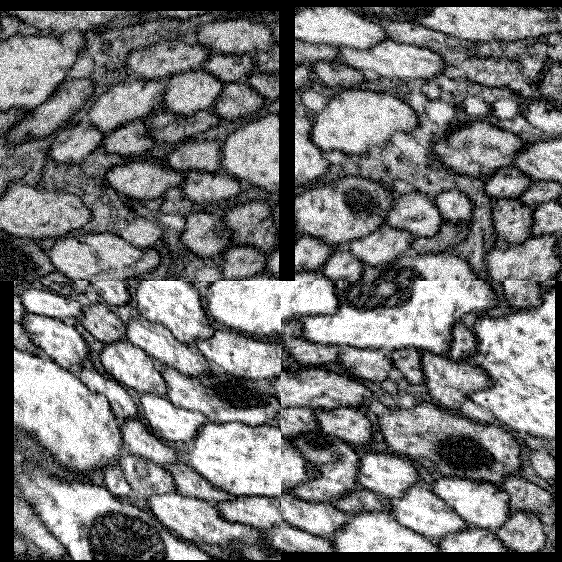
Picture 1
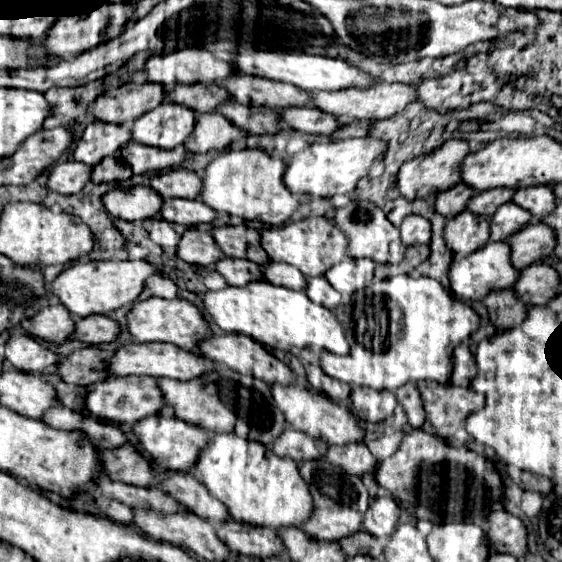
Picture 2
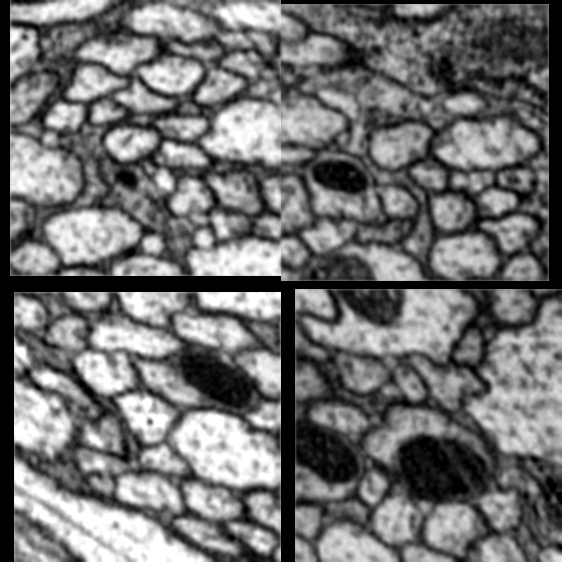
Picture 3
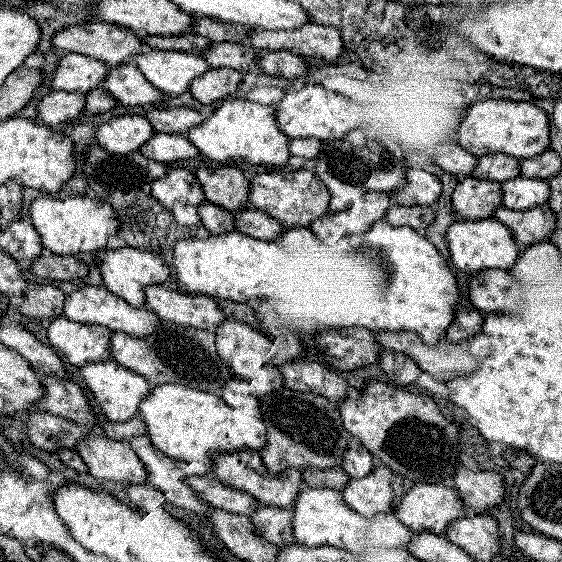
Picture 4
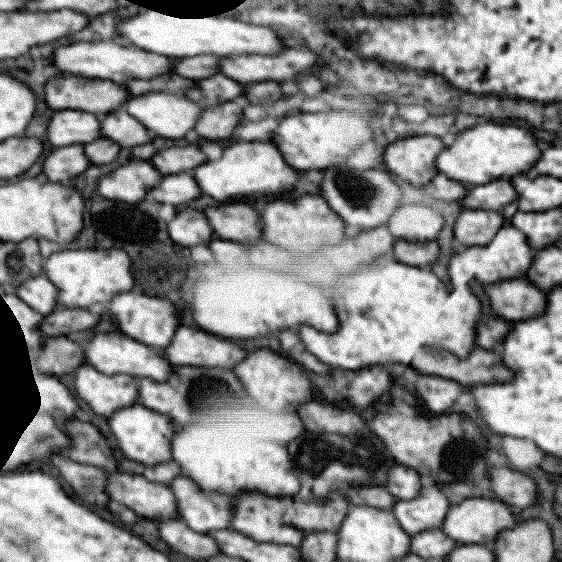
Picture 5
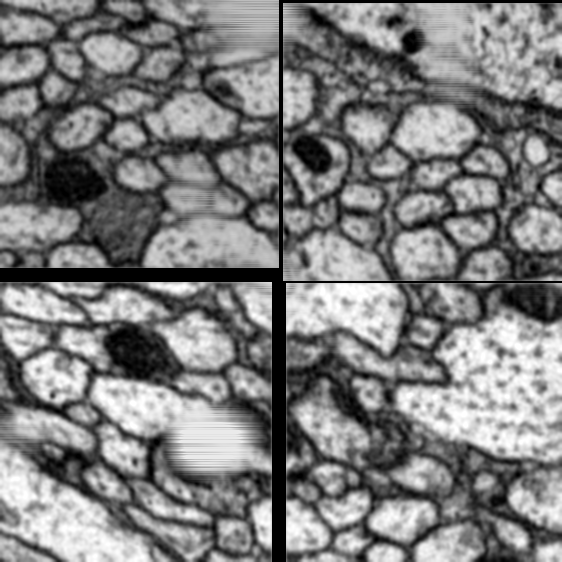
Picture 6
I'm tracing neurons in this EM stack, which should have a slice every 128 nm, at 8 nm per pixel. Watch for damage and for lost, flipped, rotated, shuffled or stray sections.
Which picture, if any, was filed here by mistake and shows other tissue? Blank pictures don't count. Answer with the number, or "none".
none

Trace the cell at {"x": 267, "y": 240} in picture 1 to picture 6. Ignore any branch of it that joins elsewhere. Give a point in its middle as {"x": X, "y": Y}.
{"x": 195, "y": 168}

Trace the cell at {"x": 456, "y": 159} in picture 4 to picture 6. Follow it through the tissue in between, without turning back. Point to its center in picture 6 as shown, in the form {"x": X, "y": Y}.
{"x": 389, "y": 163}

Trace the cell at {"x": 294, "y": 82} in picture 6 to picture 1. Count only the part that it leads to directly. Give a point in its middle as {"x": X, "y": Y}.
{"x": 359, "y": 119}

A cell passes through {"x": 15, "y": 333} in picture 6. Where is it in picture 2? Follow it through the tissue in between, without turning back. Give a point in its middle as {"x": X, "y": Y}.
{"x": 128, "y": 399}

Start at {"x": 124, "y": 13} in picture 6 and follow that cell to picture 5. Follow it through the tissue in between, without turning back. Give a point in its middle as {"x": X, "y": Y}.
{"x": 201, "y": 68}

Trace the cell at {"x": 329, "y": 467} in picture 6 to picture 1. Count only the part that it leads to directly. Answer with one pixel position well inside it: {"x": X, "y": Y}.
{"x": 384, "y": 474}

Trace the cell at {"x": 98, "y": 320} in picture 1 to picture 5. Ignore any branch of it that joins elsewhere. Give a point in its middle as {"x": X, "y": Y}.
{"x": 60, "y": 356}

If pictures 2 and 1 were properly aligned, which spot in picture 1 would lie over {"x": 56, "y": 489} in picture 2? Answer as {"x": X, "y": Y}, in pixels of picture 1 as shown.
{"x": 63, "y": 444}

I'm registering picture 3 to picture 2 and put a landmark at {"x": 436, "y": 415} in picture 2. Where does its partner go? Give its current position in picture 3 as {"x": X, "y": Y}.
{"x": 447, "y": 396}

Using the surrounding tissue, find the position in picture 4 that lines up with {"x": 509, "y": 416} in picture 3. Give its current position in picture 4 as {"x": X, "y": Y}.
{"x": 508, "y": 402}

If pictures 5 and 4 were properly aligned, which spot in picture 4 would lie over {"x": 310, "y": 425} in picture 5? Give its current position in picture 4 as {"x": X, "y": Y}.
{"x": 276, "y": 374}

